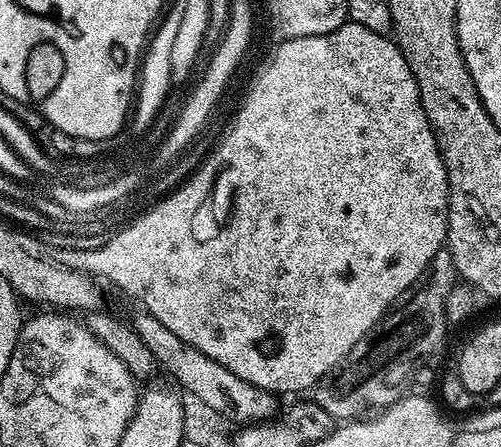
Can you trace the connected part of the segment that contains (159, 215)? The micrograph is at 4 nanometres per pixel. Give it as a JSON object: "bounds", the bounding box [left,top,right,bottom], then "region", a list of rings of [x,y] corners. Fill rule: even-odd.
{"bounds":[53,22,449,394],"region":[[[348,22],[329,34],[284,39],[282,43],[272,54],[271,61],[256,74],[247,97],[242,98],[238,112],[230,121],[231,129],[228,127],[222,133],[206,159],[178,188],[144,213],[145,220],[118,239],[111,234],[96,247],[63,246],[53,256],[54,263],[63,268],[85,272],[105,282],[109,280],[125,295],[132,296],[142,311],[173,330],[181,342],[197,346],[201,354],[225,366],[225,370],[233,370],[237,378],[245,378],[245,382],[276,394],[314,389],[319,379],[337,367],[345,354],[387,315],[405,290],[417,282],[429,262],[433,262],[433,254],[444,251],[449,203],[447,168],[435,140],[435,130],[421,106],[413,70],[391,36],[373,34],[373,30],[365,30],[365,26]]]}

